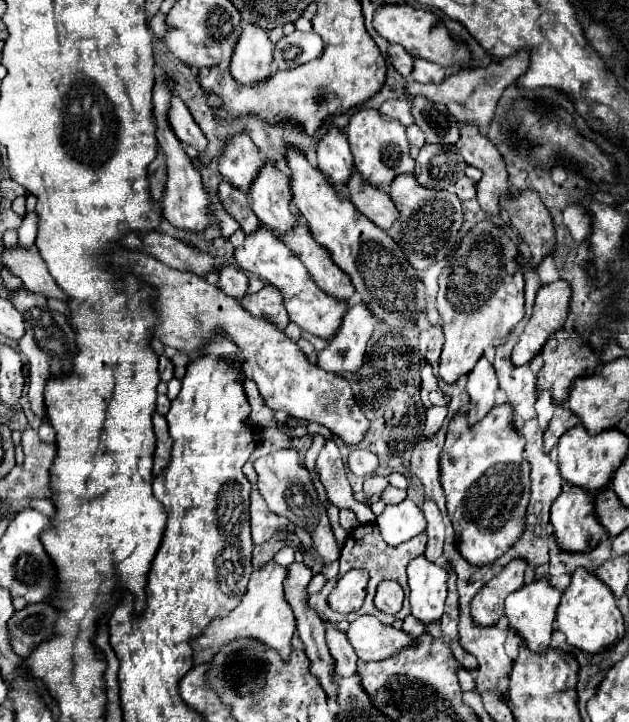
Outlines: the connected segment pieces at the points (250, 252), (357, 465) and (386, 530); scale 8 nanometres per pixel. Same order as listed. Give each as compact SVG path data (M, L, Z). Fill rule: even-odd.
M264 225L254 235L246 235L246 243L240 249L236 249L234 257L236 257L236 265L240 269L244 269L280 289L288 315L290 315L290 321L294 321L304 331L308 331L320 339L326 339L326 341L330 341L336 335L336 331L340 329L342 319L348 311L348 303L326 295L308 275L302 261L290 249L286 249L286 245L280 239L276 239L276 235L268 233L268 229L264 229Z
M366 449L353 450L348 457L348 468L358 477L368 477L378 469L378 457Z
M404 499L396 505L386 505L380 517L376 517L376 527L388 545L400 545L426 529L424 515L416 503Z

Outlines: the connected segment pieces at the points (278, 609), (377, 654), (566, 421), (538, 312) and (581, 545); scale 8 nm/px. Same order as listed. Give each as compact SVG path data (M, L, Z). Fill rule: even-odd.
M274 561L266 563L264 567L256 569L252 575L250 575L250 581L248 581L248 591L246 595L242 597L240 605L236 609L230 611L230 615L222 617L222 619L214 619L200 637L192 639L190 641L190 647L192 647L192 659L194 659L194 665L200 665L200 663L206 663L212 659L214 653L218 653L218 647L226 641L232 641L236 637L246 637L246 635L252 635L264 643L268 643L272 649L280 651L280 655L284 659L288 659L292 647L290 647L290 639L296 631L296 617L292 613L292 607L288 605L288 601L284 599L284 589L282 589L282 581L286 577L286 569L276 565Z
M360 615L348 627L348 641L356 649L356 655L364 661L382 661L398 651L416 643L416 637L396 629L392 625L384 625L374 615Z
M556 405L554 407L554 417L550 419L550 425L544 433L544 449L552 449L554 443L560 439L562 433L566 433L568 429L576 427L580 423L580 417L576 413L572 413L568 407L562 407L562 405Z
M554 281L540 287L534 303L534 311L530 321L526 323L524 333L520 335L518 343L512 351L512 363L524 365L536 353L540 353L542 345L548 341L552 331L564 327L568 307L570 307L570 283L568 281Z
M570 487L564 489L560 493L560 497L554 501L552 505L552 513L550 513L550 523L554 527L554 535L558 545L564 551L578 551L578 553L586 553L590 549L594 549L600 539L606 535L606 529L600 527L600 519L596 515L596 505L594 505L594 493L588 493L582 487Z

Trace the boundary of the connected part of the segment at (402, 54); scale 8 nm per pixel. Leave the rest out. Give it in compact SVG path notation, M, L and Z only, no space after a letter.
M390 45L388 47L388 59L390 59L392 67L396 71L400 71L404 77L408 77L412 73L412 61L414 61L414 57L406 49L402 49L400 45Z

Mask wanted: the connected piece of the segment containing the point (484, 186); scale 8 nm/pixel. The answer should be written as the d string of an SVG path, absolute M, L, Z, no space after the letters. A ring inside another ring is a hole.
M460 123L458 149L468 165L484 173L484 177L478 181L478 203L484 211L498 215L502 211L498 205L498 197L508 193L508 173L496 145L480 135L476 125Z

